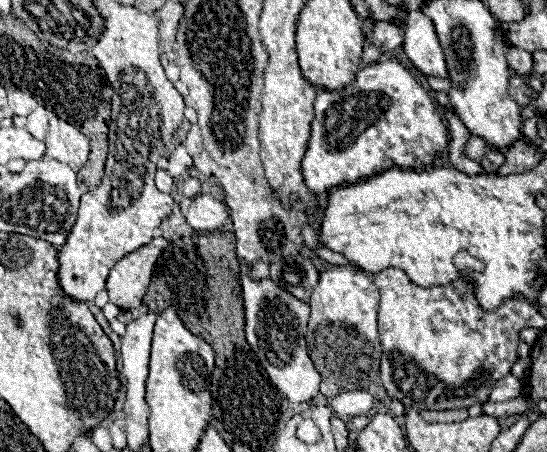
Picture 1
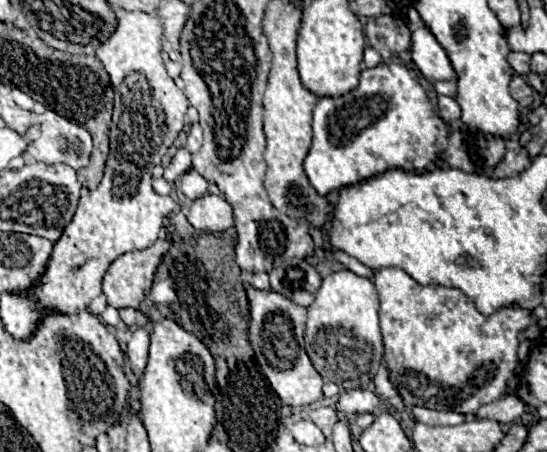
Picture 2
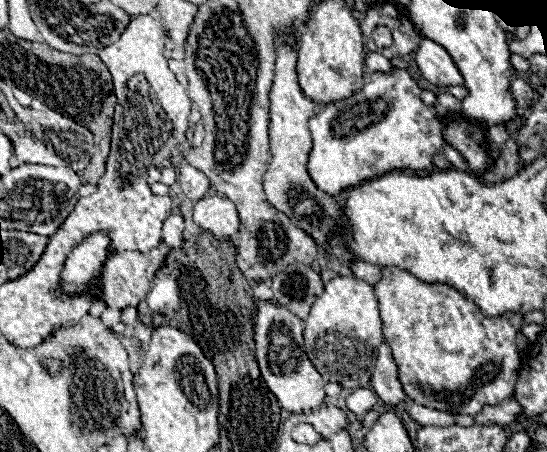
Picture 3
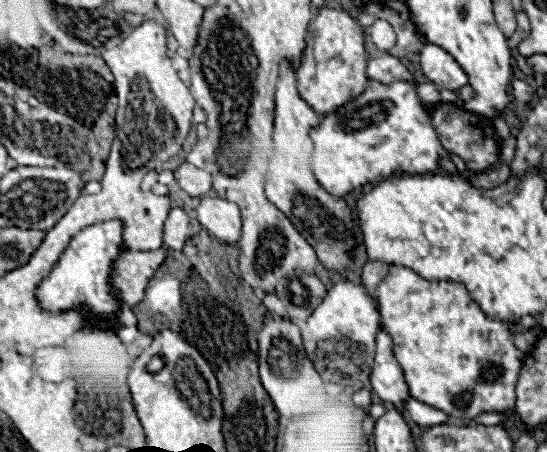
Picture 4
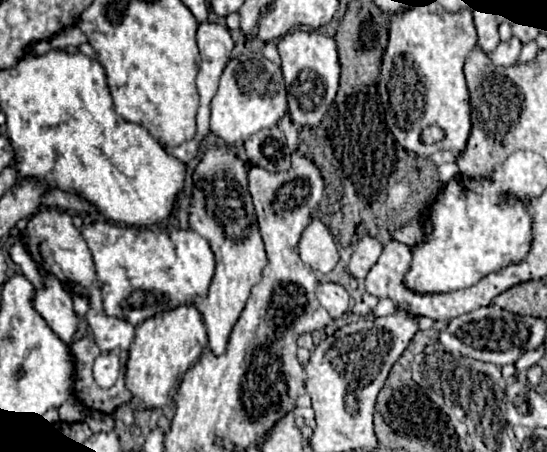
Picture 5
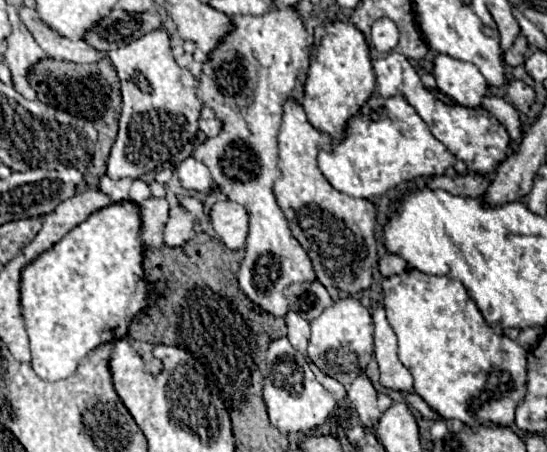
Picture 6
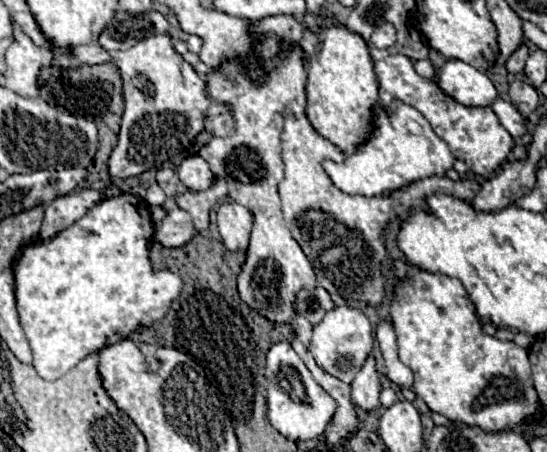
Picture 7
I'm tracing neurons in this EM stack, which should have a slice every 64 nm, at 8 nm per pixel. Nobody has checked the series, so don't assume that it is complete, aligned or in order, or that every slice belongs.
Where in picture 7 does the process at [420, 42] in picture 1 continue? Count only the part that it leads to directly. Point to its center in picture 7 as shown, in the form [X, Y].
[462, 83]

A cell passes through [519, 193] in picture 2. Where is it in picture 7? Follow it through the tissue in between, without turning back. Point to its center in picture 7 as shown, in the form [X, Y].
[518, 269]

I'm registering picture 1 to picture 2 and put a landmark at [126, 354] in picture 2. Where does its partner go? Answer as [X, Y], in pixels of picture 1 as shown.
[126, 354]

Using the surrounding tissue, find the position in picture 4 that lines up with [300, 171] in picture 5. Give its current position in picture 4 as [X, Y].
[267, 287]

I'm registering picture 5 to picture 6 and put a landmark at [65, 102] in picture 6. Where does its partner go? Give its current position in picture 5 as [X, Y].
[429, 412]

